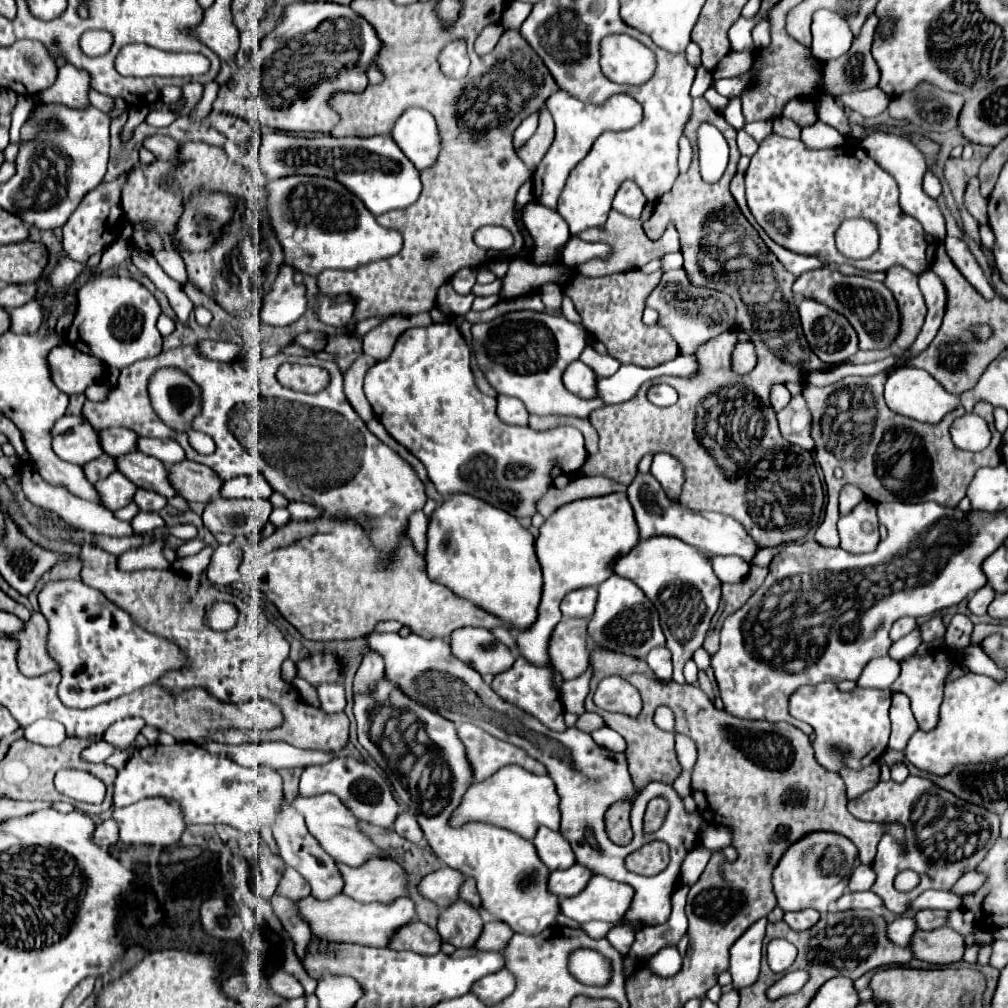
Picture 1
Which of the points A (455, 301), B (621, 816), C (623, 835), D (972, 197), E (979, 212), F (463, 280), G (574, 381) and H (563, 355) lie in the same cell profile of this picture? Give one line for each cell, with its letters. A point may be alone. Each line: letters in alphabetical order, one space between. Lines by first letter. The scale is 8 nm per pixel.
A
B C
D E
F
G
H

